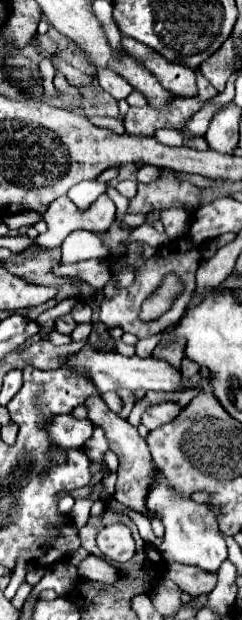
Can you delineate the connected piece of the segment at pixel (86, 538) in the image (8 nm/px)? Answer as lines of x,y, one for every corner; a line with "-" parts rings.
89,522
87,526
83,526
79,530
79,538
81,538
81,546
89,552
89,554
95,554
95,556
101,556
97,552
97,544
95,544
95,536
97,536
97,526
93,526
93,522

